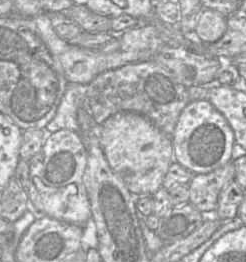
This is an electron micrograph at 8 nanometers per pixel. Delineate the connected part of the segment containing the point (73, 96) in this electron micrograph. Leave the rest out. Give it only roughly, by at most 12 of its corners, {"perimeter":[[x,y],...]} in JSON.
{"perimeter":[[68,82],[55,116],[42,129],[80,133],[86,85]]}

